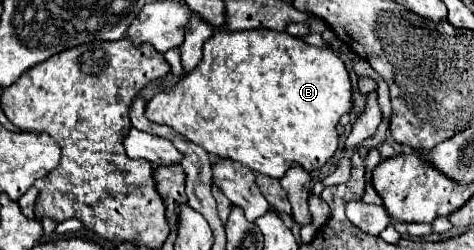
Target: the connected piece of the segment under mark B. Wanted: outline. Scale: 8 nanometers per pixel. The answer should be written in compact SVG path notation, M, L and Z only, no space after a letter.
M251 29L251 31L215 31L211 35L211 39L207 39L207 43L203 45L203 57L199 61L199 67L195 67L191 73L187 73L179 83L175 83L171 89L159 91L145 108L145 117L149 121L155 123L163 123L173 127L177 133L185 135L189 141L193 141L195 145L203 147L207 153L217 155L217 157L227 157L233 161L239 161L243 165L247 165L249 169L253 169L255 173L263 173L275 179L281 179L285 175L285 171L293 165L299 163L301 167L305 167L307 171L315 171L321 169L325 165L325 161L329 161L335 151L339 149L339 137L337 137L337 123L339 117L343 113L349 113L351 109L351 81L349 81L349 73L343 65L343 61L335 55L335 51L331 49L317 49L313 45L307 45L303 39L291 37L285 31L271 31L271 29Z

